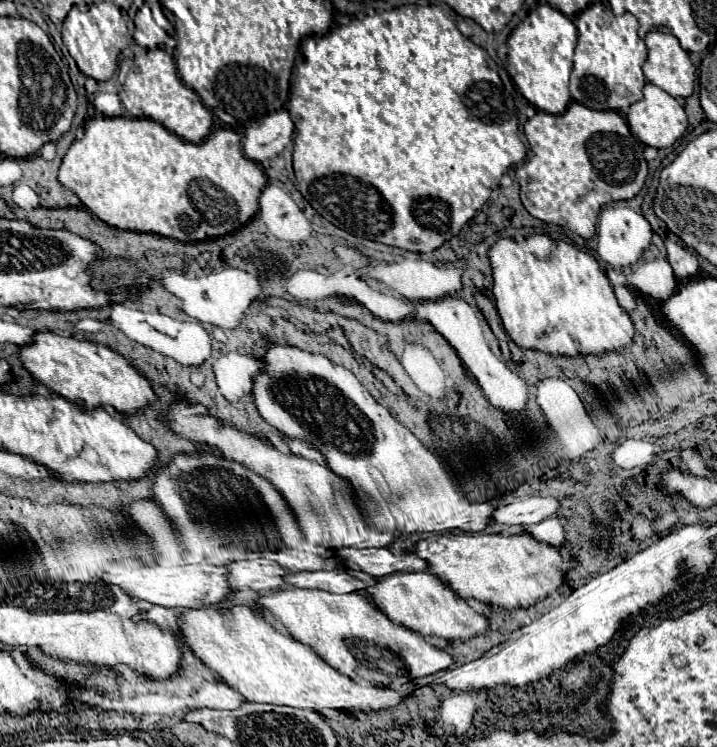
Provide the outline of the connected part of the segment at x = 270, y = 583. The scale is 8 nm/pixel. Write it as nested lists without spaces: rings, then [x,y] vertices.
[[[259,558],[259,560],[237,560],[225,566],[229,570],[231,588],[251,588],[255,592],[273,592],[279,588],[287,588],[283,574],[287,572],[277,562]]]

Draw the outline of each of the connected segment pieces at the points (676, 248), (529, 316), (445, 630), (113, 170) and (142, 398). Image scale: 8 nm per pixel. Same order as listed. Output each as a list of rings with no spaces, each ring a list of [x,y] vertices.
[[[665,240],[665,248],[667,248],[667,260],[669,260],[677,280],[689,280],[699,272],[699,262],[687,248],[683,248],[671,240]]]
[[[533,234],[523,242],[499,238],[489,248],[489,264],[493,270],[491,294],[495,296],[495,308],[501,316],[503,328],[519,348],[573,358],[587,354],[601,356],[605,352],[621,352],[629,348],[635,334],[633,322],[619,306],[605,272],[591,254],[573,248],[563,240],[553,240],[545,234]]]
[[[395,572],[379,578],[365,592],[371,596],[373,604],[377,604],[377,608],[381,608],[389,620],[393,620],[393,624],[401,624],[403,628],[423,636],[435,634],[437,638],[445,640],[467,640],[489,630],[487,618],[469,608],[463,598],[459,598],[431,572]]]
[[[99,116],[99,118],[93,118],[85,126],[85,136],[81,140],[75,140],[69,146],[69,150],[63,156],[63,162],[59,166],[59,182],[65,188],[69,188],[73,194],[77,194],[79,200],[85,204],[85,208],[89,208],[99,220],[103,220],[105,224],[109,224],[113,228],[133,230],[133,232],[153,232],[153,234],[159,234],[159,236],[165,236],[165,238],[173,238],[173,240],[179,240],[179,242],[201,242],[201,240],[219,238],[219,236],[225,236],[229,232],[235,232],[237,228],[245,226],[253,216],[257,216],[257,212],[259,212],[259,194],[265,188],[267,178],[265,178],[263,168],[243,154],[241,136],[239,136],[239,146],[237,146],[237,132],[235,130],[221,128],[221,130],[213,132],[207,140],[203,140],[199,144],[193,144],[193,142],[181,140],[177,134],[169,132],[165,126],[161,126],[159,122],[149,120],[149,118],[141,118],[139,120],[139,118],[123,118],[123,116],[117,116],[117,118]]]
[[[37,332],[33,334],[31,344],[19,348],[17,356],[23,368],[41,386],[83,408],[111,406],[119,412],[133,412],[155,400],[151,384],[121,354],[91,340],[77,340],[75,336],[59,336],[55,332]]]

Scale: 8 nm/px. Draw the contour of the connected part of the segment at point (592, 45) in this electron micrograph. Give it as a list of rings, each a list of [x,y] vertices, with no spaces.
[[[600,1],[589,5],[577,16],[579,40],[573,56],[571,98],[593,110],[627,112],[629,106],[643,98],[645,76],[641,66],[647,58],[645,42],[637,36],[639,22],[633,14],[615,16],[609,6]]]

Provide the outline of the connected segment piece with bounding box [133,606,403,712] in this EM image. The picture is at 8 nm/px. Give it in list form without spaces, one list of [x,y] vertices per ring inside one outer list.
[[[153,606],[151,610],[139,612],[133,620],[151,620],[161,630],[177,632],[181,640],[191,648],[191,652],[215,674],[221,676],[225,684],[245,696],[249,702],[263,702],[263,704],[277,704],[277,706],[291,706],[291,708],[309,708],[309,710],[381,710],[393,708],[401,702],[401,694],[393,690],[383,690],[375,684],[355,684],[345,674],[333,670],[325,660],[321,660],[309,646],[301,644],[299,640],[279,632],[263,614],[259,606],[233,606],[233,608],[165,608]]]

